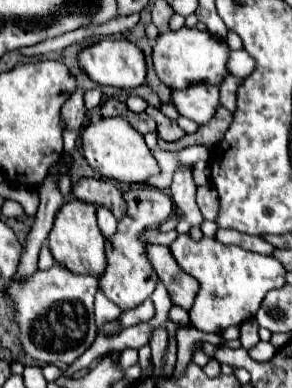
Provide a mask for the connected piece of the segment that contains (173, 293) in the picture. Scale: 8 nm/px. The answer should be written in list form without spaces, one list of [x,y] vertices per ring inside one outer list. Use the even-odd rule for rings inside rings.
[[[153,244],[153,246],[147,246],[145,252],[155,274],[165,284],[171,302],[183,310],[189,310],[191,302],[195,300],[195,294],[199,292],[199,284],[189,274],[183,274],[183,270],[179,270],[167,246]]]

